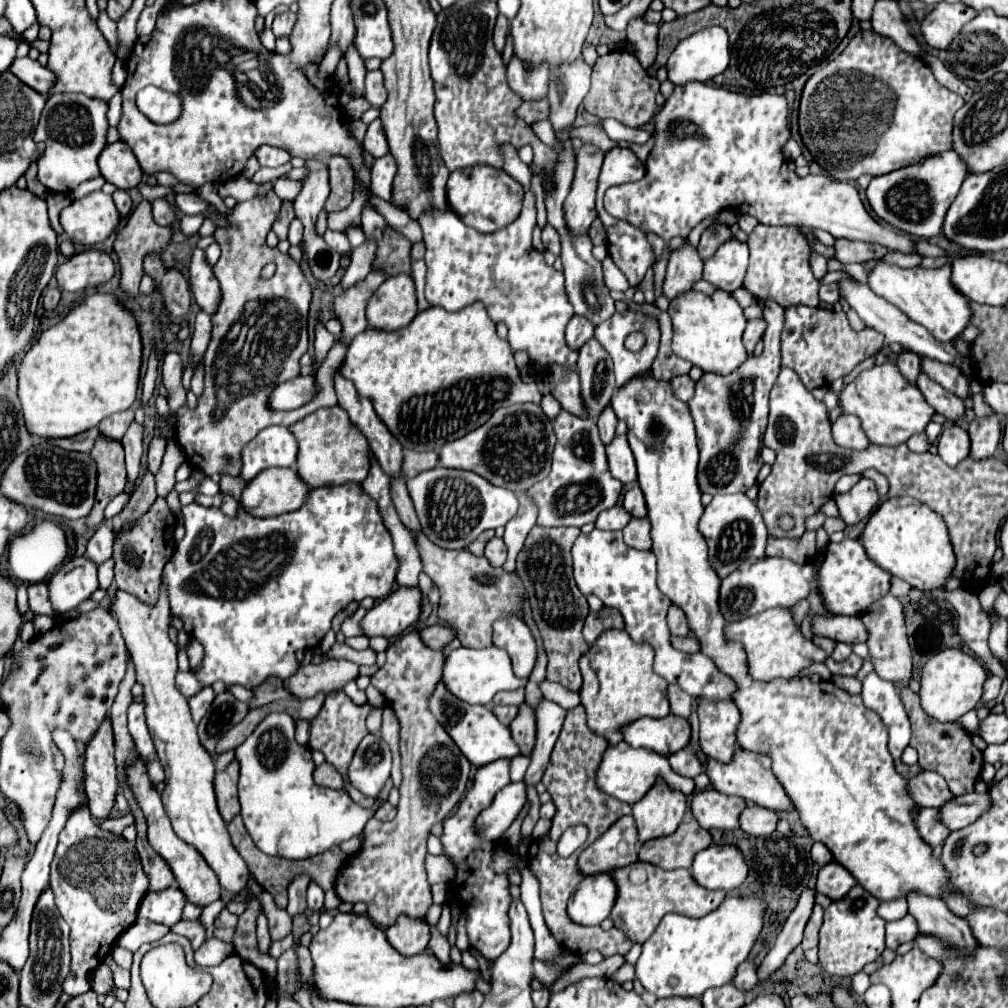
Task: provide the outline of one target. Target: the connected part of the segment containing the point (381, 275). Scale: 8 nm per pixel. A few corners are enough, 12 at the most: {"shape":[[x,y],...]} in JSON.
{"shape":[[373,270],[335,299],[335,313],[349,343],[367,329],[365,307],[387,279]]}

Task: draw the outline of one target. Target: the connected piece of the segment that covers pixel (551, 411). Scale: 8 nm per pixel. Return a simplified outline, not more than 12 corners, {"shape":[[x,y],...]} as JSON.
{"shape":[[543,395],[541,409],[549,419],[561,409],[553,395]]}

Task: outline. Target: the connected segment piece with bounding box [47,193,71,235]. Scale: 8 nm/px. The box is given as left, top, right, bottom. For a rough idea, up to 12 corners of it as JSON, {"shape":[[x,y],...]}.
{"shape":[[69,195],[47,197],[49,221],[57,235],[63,235],[59,213],[71,203]]}

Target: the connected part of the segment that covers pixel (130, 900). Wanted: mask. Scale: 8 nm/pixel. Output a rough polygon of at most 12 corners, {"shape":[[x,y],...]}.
{"shape":[[89,809],[59,835],[51,889],[71,927],[67,995],[135,923],[135,845]]}

